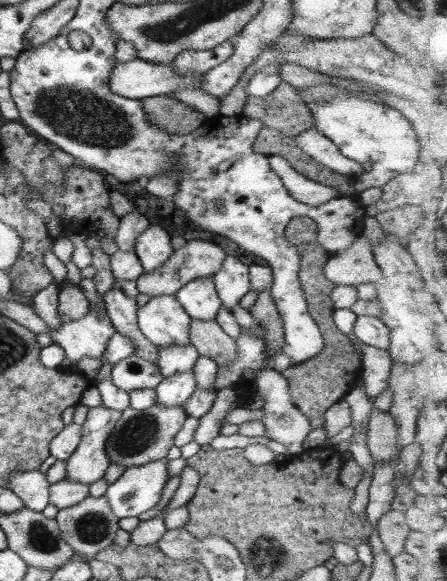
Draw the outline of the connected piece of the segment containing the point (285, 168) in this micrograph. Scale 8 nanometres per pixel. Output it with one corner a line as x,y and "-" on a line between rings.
269,155
267,160
275,174
283,181
288,193
300,203
319,206
327,200
341,196
336,188
309,180
306,176
299,174
282,156

